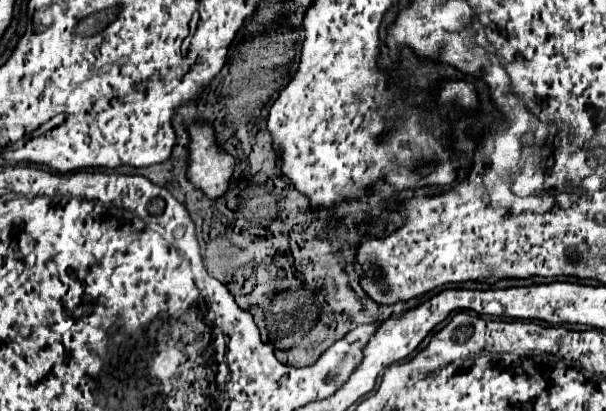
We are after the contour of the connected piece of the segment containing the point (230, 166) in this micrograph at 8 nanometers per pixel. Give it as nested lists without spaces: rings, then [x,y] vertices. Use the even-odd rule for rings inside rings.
[[[194,124],[190,128],[190,168],[188,168],[188,178],[194,182],[194,186],[198,186],[208,198],[214,200],[228,190],[232,170],[234,170],[234,158],[216,148],[212,128]]]

